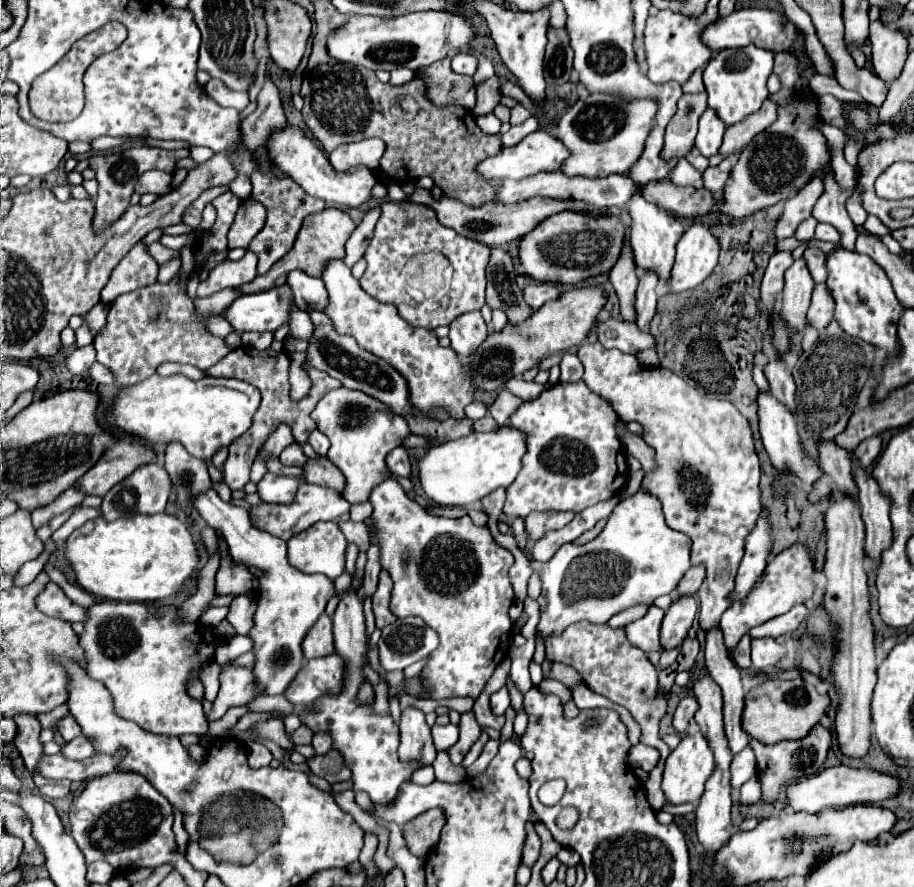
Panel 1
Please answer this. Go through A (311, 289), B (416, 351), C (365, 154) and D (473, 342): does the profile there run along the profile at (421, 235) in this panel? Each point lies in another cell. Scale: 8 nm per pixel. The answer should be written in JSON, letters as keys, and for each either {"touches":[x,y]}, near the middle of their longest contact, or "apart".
{"A":"apart","B":{"touches":[394,306]},"C":"apart","D":{"touches":[463,314]}}

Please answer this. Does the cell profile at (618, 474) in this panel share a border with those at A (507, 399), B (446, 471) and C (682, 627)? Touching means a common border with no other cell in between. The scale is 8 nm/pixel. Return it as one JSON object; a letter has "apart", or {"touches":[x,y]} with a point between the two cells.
{"A":{"touches":[515,410]},"B":{"touches":[522,455]},"C":"apart"}

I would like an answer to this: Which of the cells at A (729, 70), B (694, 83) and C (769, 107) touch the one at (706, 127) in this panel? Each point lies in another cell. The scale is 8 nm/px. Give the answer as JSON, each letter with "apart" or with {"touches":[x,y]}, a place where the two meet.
{"A":{"touches":[718,115]},"B":"apart","C":{"touches":[722,139]}}

